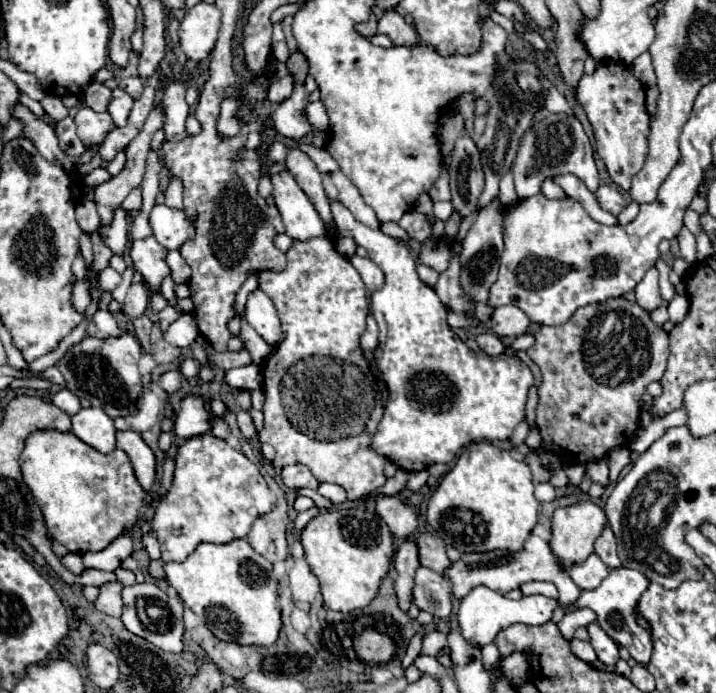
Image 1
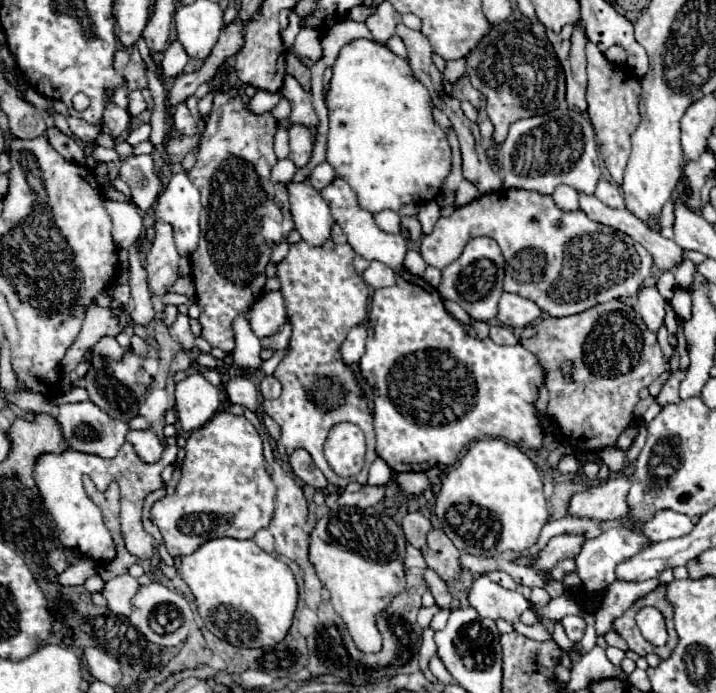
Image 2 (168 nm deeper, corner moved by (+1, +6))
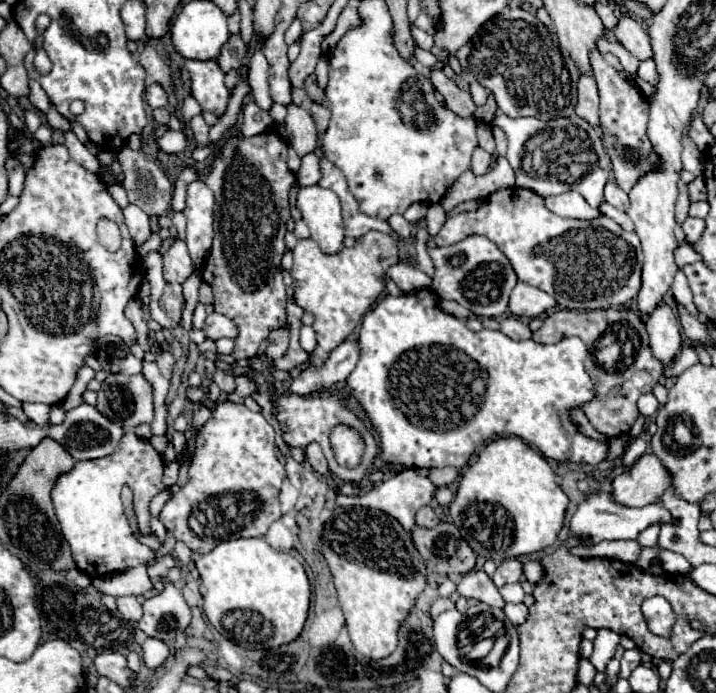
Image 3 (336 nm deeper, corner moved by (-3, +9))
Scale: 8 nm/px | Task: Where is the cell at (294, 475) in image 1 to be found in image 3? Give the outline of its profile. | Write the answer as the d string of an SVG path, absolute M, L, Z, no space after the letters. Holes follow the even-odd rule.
M311 443L311 445L307 445L307 447L305 447L305 457L307 457L309 465L311 465L317 473L321 473L321 475L329 475L327 461L325 461L323 451L321 451L321 447L319 447L317 443Z

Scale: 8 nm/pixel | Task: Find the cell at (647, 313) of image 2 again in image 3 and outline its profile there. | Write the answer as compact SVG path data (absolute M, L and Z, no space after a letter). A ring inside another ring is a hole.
M663 301L663 305L659 305L659 309L651 313L651 317L647 317L645 327L651 337L653 355L665 365L671 365L673 357L681 349L679 315L675 313L675 309L671 309L671 303Z

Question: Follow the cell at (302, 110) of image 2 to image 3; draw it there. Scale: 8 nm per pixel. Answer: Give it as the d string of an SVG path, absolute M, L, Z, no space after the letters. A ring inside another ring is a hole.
M313 101L313 103L309 105L309 113L311 113L311 117L313 117L315 125L317 125L317 131L323 133L323 131L327 129L327 125L329 125L329 109L327 109L325 105Z

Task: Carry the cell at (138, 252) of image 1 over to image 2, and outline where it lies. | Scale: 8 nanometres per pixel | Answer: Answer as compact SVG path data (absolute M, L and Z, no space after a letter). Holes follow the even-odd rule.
M155 222L155 240L147 252L147 274L149 274L149 292L165 294L175 280L179 278L179 254L173 242L173 228L167 222Z

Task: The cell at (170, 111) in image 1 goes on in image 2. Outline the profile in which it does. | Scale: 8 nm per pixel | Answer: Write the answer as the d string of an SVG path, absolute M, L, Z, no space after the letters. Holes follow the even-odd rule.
M179 104L177 110L175 110L175 114L173 114L173 128L179 134L185 134L185 136L195 136L199 132L197 120L189 114L189 110L187 110L185 104Z

